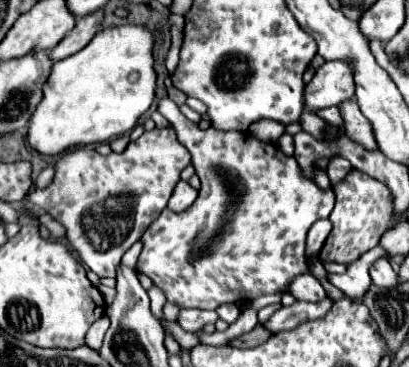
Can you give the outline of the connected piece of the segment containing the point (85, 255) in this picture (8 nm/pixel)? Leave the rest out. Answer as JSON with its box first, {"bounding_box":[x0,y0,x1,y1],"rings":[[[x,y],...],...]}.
{"bounding_box":[27,128,191,278],"rings":[[[155,128],[129,142],[121,154],[111,152],[109,156],[101,156],[87,148],[63,154],[55,164],[51,184],[43,190],[31,190],[27,200],[41,206],[65,226],[71,248],[89,270],[101,278],[115,278],[121,256],[163,212],[187,164],[191,164],[191,154],[179,144],[173,128]]]}

